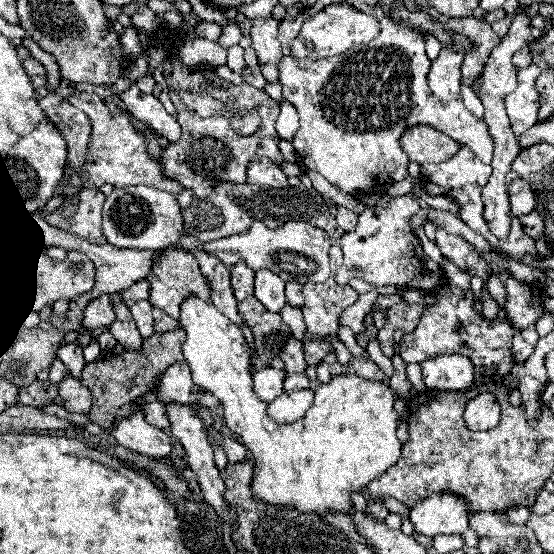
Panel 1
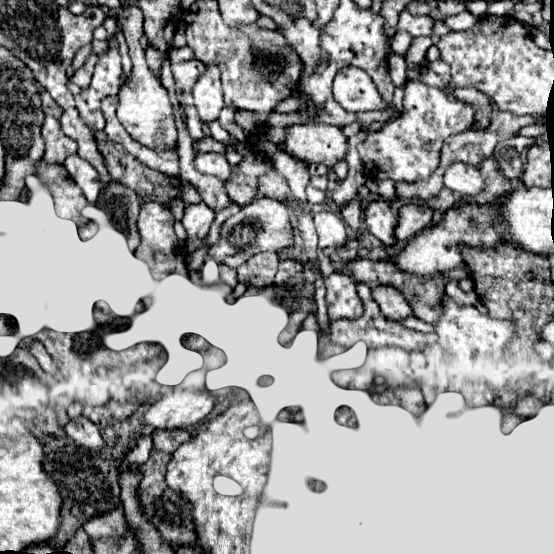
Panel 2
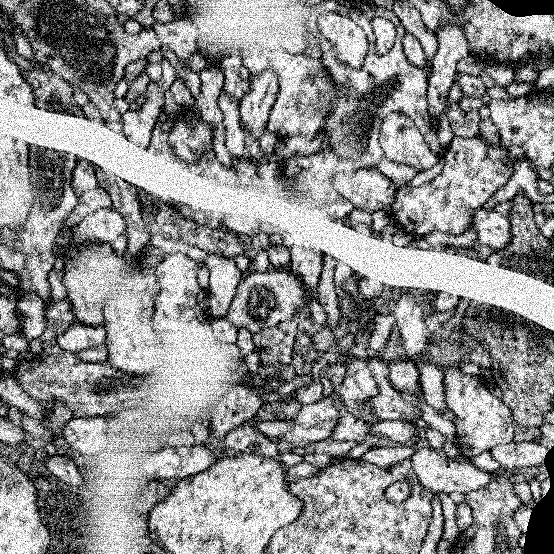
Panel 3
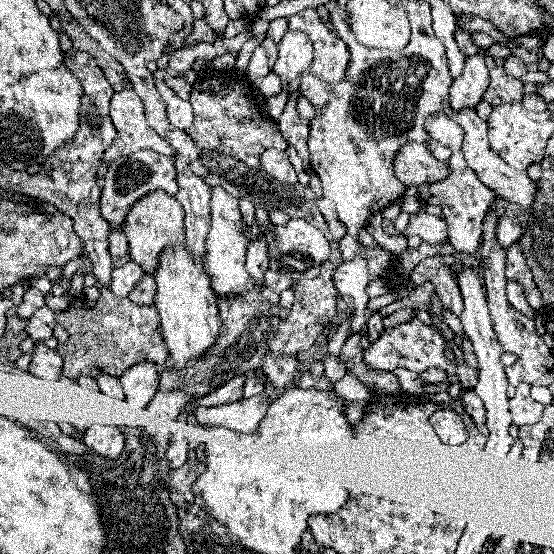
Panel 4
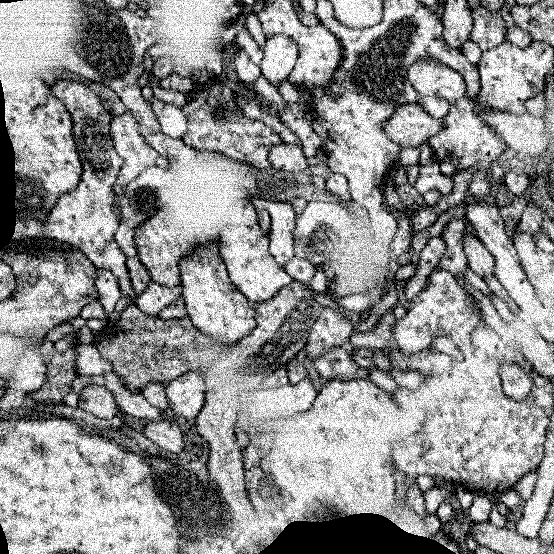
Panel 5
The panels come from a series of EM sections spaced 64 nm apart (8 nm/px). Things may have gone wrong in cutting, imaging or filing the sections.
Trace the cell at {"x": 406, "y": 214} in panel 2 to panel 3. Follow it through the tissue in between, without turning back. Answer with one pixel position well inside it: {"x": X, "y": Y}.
{"x": 447, "y": 299}

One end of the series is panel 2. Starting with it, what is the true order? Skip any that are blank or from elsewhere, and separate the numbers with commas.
2, 3, 5, 4, 1

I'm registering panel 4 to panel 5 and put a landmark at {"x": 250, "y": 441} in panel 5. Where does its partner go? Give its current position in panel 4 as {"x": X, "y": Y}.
{"x": 186, "y": 461}

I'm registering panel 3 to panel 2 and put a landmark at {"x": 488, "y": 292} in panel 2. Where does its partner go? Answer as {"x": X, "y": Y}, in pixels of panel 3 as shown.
{"x": 506, "y": 380}

